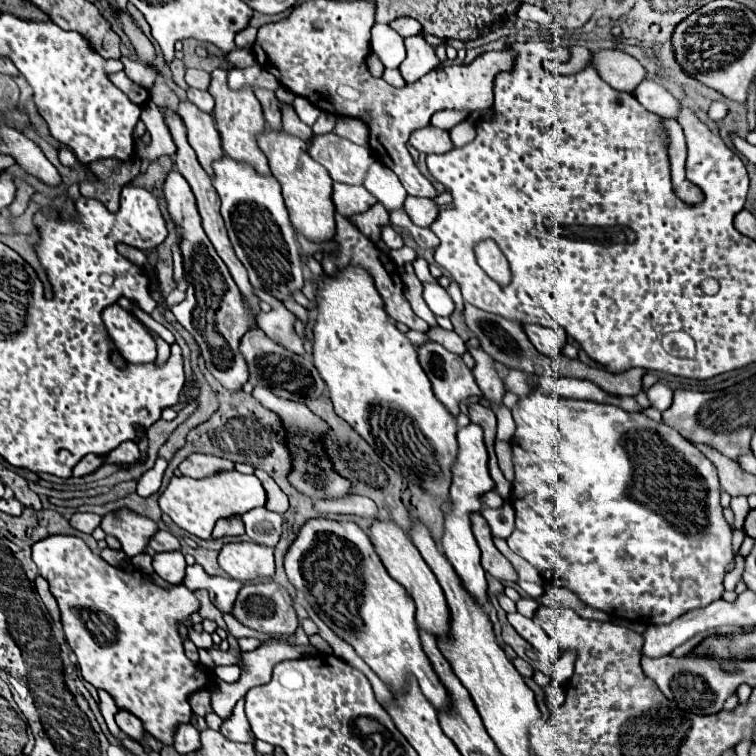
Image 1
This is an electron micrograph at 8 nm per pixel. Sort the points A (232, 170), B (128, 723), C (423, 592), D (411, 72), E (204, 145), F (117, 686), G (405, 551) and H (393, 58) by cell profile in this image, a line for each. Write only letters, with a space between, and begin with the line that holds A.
A
B
C G
D
E
F
H

